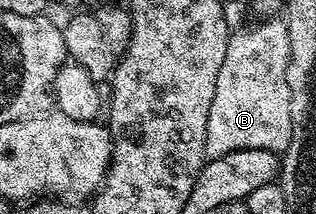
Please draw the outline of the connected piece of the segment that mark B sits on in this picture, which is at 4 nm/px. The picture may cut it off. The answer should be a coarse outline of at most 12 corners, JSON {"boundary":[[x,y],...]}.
{"boundary":[[287,24],[228,38],[208,160],[292,139]]}

